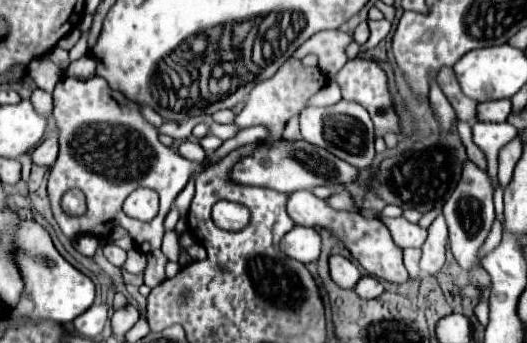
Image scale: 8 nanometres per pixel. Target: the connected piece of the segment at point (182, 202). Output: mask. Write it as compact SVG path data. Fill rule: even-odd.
M195 177L189 179L189 183L185 185L185 189L183 189L183 191L177 195L177 199L175 199L175 207L179 207L181 215L187 213L189 203L191 203L191 199L193 199L193 183L195 183Z

